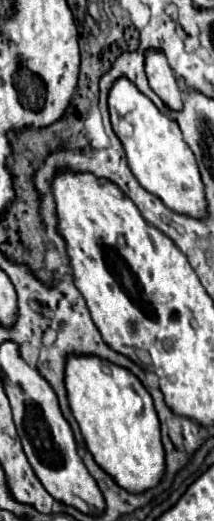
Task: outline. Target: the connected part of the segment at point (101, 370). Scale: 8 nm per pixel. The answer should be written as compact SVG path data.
M70 355L66 389L70 409L94 461L128 493L144 493L156 487L164 477L166 455L160 439L160 421L144 385L112 363Z

